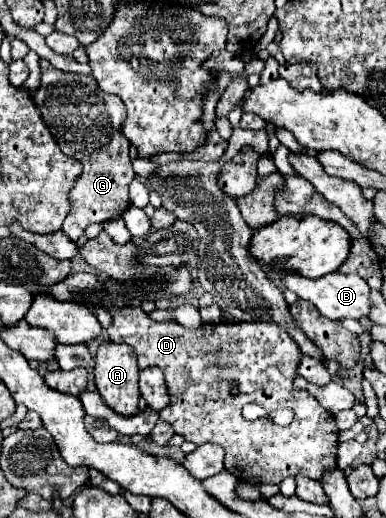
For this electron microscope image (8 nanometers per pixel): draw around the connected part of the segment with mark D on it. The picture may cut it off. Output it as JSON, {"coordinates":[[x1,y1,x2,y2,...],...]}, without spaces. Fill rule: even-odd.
{"coordinates":[[120,308,112,310,112,326,108,328,110,340,118,344,128,344,134,348,138,356,138,366,150,368,158,366,166,376,166,386,170,396,169,404,159,412,159,419,168,422,176,434,184,436,186,442,206,444,214,442,224,448,226,470,234,474,240,482,248,484,280,484,286,476,308,476,320,480,326,470,334,470,336,466,336,440,338,426,334,416,320,406,320,402,308,392,294,386,296,368,300,364,300,348,290,338,286,330,280,330,276,324,268,322,234,322,234,324,206,324,204,328,182,328,172,322,154,322,142,308],[230,382,240,384,240,394,232,398],[244,404,260,404,266,410,290,408,294,410,292,424,280,428,268,416,256,422,248,422,242,418]]}

